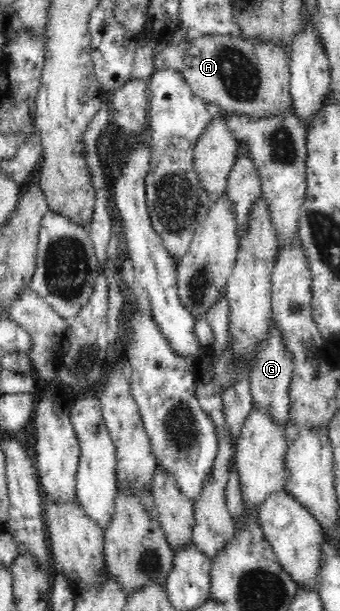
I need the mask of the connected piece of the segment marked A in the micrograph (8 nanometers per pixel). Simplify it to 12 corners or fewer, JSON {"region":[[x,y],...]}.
{"region":[[212,34],[167,45],[182,75],[228,115],[293,107],[280,42]]}

